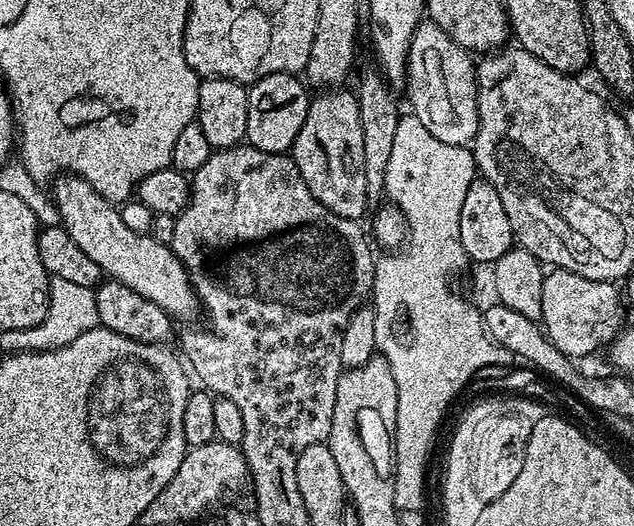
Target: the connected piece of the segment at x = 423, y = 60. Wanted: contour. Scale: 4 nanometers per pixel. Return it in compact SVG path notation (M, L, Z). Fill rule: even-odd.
M424 20L412 35L405 89L409 91L410 112L422 122L431 137L447 145L461 147L474 142L479 125L474 58L457 41L452 41L433 20Z

